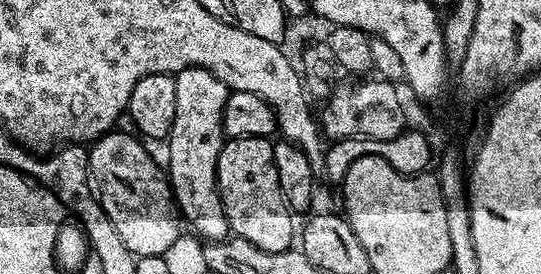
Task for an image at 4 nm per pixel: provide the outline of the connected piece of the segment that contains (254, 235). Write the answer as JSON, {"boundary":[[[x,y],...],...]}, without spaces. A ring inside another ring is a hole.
{"boundary":[[[238,136],[225,139],[216,163],[216,190],[233,237],[267,252],[286,252],[294,244],[294,213],[289,208],[274,166],[273,141],[267,136]]]}

